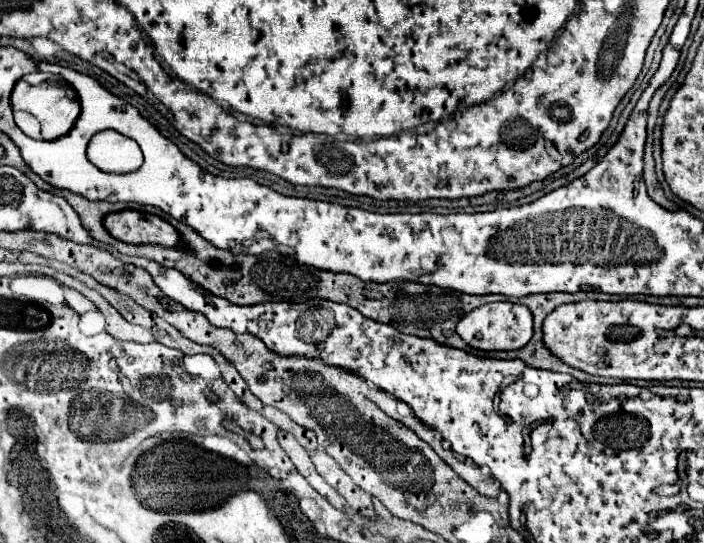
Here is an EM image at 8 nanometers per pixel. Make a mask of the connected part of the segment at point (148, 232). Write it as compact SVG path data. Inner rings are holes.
M134 209L110 213L104 217L104 227L112 237L130 245L162 245L180 247L180 233L164 219Z

